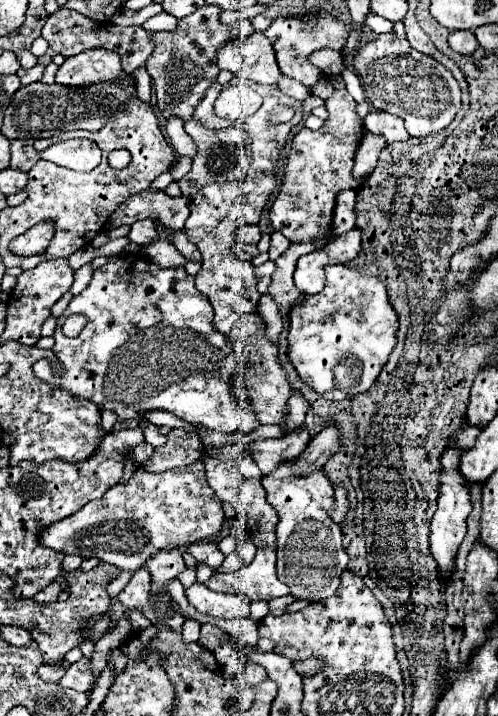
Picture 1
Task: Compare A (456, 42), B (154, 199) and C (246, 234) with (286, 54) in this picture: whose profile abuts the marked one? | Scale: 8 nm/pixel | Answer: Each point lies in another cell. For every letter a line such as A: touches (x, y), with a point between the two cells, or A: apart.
A: apart
B: apart
C: apart

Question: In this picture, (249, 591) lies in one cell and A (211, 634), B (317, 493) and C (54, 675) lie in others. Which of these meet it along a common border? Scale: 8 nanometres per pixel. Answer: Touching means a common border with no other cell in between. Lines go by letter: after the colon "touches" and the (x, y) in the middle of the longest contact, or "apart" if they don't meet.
A: apart
B: touches (275, 534)
C: apart

